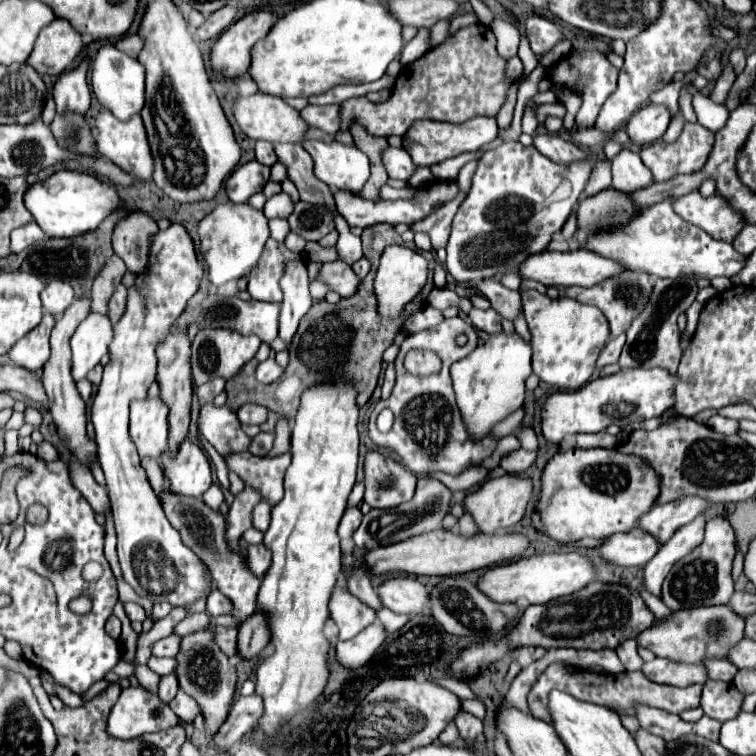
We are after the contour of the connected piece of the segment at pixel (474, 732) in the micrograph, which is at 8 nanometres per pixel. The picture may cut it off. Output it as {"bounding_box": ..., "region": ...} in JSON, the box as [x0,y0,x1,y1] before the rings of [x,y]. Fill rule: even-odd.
{"bounding_box":[455,712,483,740],"region":[[[461,712],[457,718],[455,718],[455,724],[457,724],[457,730],[459,730],[459,736],[463,740],[469,740],[469,738],[475,738],[483,732],[483,722],[479,718],[475,718],[473,714],[469,712]]]}

